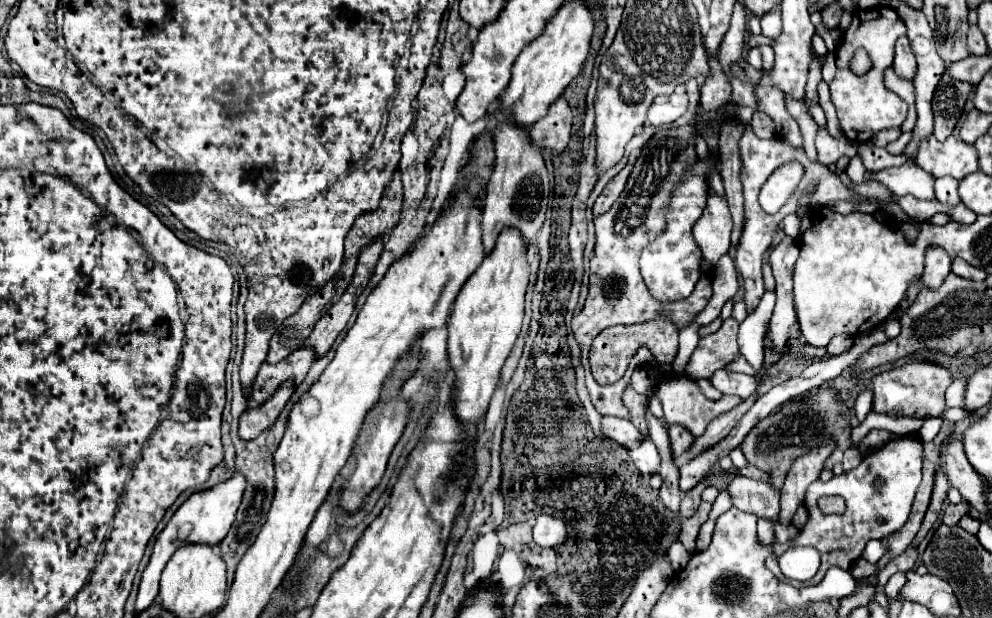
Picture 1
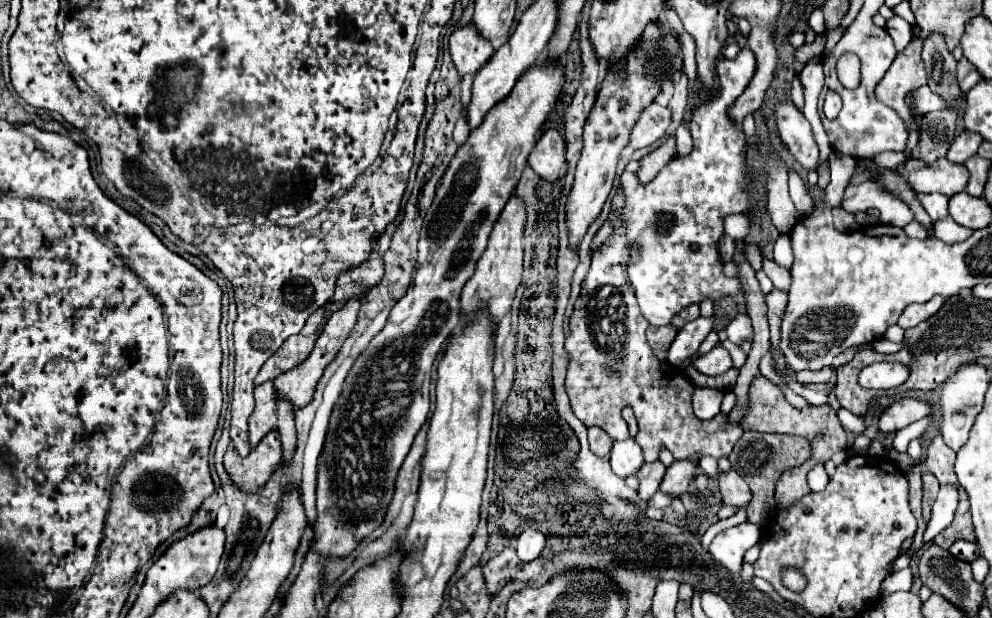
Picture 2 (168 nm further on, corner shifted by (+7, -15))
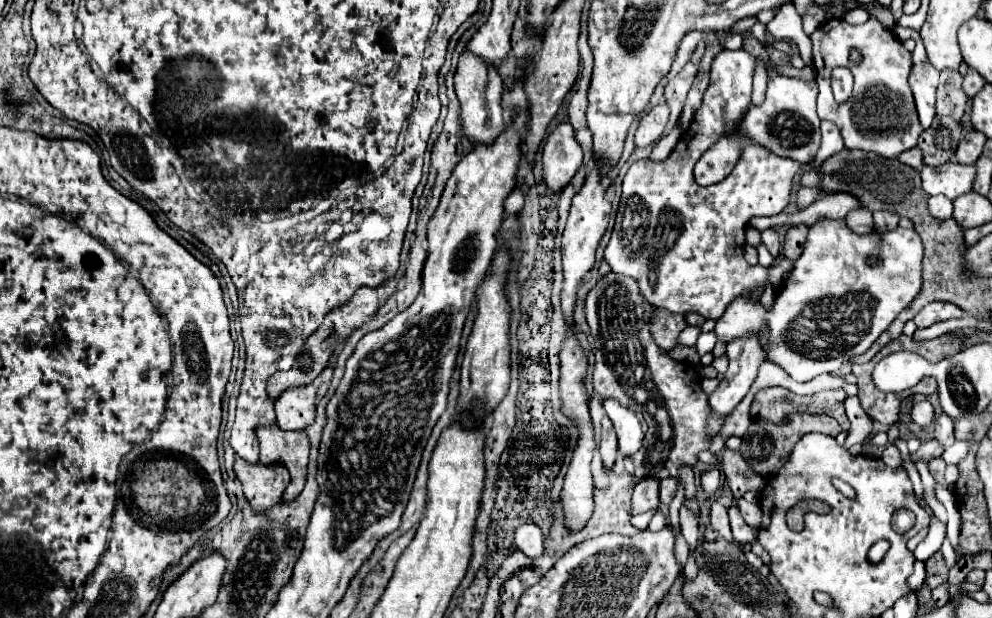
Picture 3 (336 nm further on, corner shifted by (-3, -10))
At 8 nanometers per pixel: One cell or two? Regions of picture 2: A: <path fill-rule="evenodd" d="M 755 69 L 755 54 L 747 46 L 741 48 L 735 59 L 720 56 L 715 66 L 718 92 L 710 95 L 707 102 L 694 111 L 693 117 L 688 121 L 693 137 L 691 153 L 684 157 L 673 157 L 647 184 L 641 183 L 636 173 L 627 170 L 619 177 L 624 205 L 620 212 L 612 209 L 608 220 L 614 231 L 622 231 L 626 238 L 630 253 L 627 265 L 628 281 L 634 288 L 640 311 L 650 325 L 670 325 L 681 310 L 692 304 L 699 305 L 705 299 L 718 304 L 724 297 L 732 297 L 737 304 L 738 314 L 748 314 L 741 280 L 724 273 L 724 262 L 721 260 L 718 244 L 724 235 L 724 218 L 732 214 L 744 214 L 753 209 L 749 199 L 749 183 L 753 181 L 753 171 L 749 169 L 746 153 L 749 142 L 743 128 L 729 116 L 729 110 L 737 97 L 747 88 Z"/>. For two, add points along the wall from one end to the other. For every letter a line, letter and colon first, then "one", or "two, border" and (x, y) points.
A: one

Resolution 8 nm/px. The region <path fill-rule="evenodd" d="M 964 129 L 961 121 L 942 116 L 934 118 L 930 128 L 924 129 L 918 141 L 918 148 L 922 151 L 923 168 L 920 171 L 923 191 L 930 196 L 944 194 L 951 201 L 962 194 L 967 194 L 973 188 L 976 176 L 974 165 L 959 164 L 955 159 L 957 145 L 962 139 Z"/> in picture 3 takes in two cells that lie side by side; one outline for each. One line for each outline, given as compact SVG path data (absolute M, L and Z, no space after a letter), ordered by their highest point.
M951 116L934 118L931 127L924 129L918 141L924 165L937 167L945 162L956 161L955 152L963 132L961 121Z
M945 162L937 167L924 165L920 171L923 191L930 196L944 194L951 201L973 188L976 176L974 165Z

